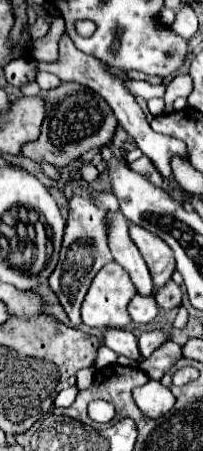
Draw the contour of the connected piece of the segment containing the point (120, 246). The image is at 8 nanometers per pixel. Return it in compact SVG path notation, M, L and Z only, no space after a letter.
M107 211L105 221L107 221L107 241L109 241L109 249L115 261L129 273L137 293L143 297L149 297L155 287L153 287L149 269L139 249L135 247L135 243L129 237L127 219L123 217L121 211Z

